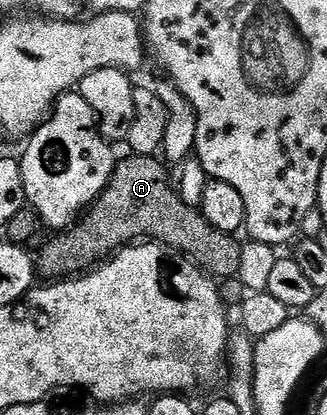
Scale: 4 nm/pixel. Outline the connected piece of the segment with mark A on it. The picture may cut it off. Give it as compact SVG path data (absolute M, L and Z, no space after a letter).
M128 155L128 158L117 160L116 169L108 180L108 186L100 192L99 197L88 206L86 212L77 220L76 224L57 232L37 251L35 256L36 272L39 278L54 282L63 281L69 277L89 272L100 262L108 260L117 249L131 245L137 239L148 238L177 253L192 258L209 277L235 278L239 271L242 258L241 242L226 231L218 231L218 227L210 227L207 219L200 214L199 208L187 206L180 198L179 192L174 188L174 181L168 178L169 166L159 156L137 157Z

